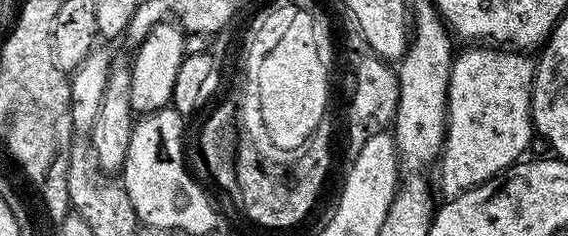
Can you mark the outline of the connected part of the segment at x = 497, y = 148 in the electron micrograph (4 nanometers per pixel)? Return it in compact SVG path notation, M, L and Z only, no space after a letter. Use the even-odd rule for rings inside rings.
M467 46L463 53L456 55L451 61L451 73L449 74L449 86L447 87L447 135L443 141L443 151L437 161L439 168L439 180L447 194L458 194L467 188L473 188L477 184L484 184L494 176L505 171L516 163L524 155L523 151L531 144L533 137L533 125L531 123L531 88L535 84L536 61L530 60L530 55L519 50L504 50L499 46Z

